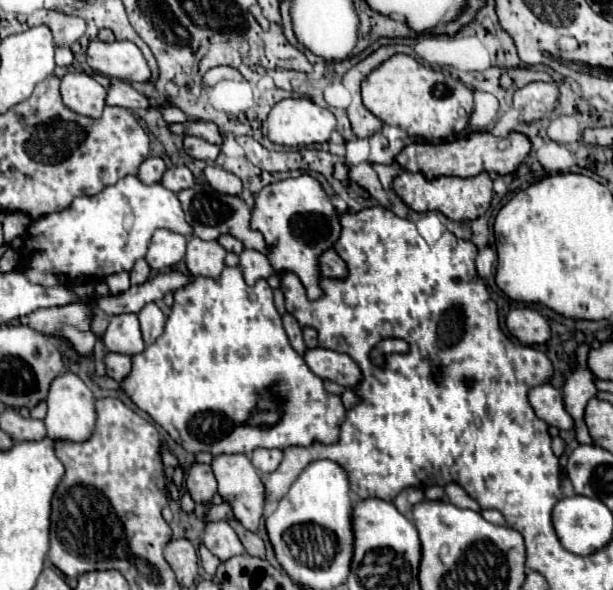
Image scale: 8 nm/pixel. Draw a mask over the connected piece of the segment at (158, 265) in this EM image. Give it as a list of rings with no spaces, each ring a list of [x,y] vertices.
[[[159,229],[153,233],[145,261],[155,271],[173,269],[185,257],[185,247],[187,247],[187,239],[183,235],[171,233],[167,229]]]

